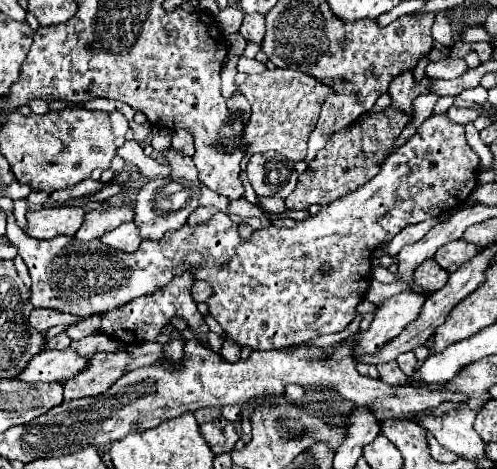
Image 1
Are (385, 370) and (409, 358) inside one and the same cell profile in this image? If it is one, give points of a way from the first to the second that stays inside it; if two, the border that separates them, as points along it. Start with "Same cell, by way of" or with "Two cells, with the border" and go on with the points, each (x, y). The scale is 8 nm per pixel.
Two cells, with the border (395, 360), (399, 364), (399, 367), (403, 370), (403, 373), (405, 373), (405, 375), (407, 375), (408, 378)

